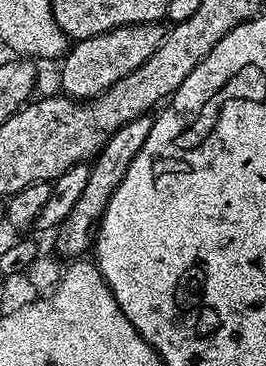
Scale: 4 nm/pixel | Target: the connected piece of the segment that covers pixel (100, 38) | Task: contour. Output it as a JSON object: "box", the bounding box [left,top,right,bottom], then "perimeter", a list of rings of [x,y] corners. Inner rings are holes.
{"box":[59,23,165,98],"perimeter":[[[162,23],[130,24],[97,34],[93,38],[74,41],[62,57],[63,69],[59,72],[59,84],[64,93],[72,98],[100,96],[113,82],[121,82],[125,74],[133,74],[161,46],[165,35]]]}

